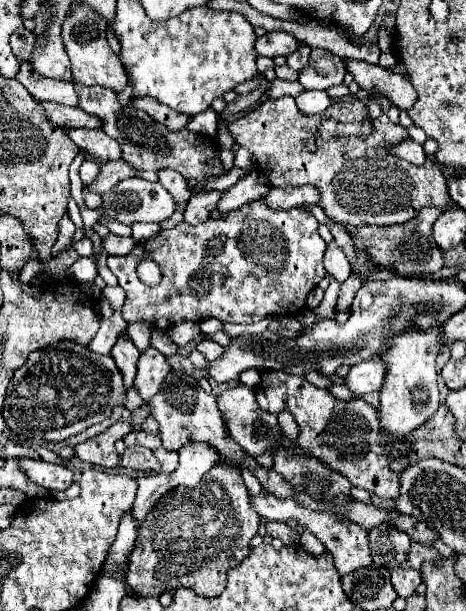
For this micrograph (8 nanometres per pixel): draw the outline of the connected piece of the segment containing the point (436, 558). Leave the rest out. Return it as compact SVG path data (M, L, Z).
M412 544L410 554L408 554L408 562L412 564L412 568L422 570L422 564L424 564L424 562L440 564L440 562L442 562L442 556L438 554L436 548L424 548L424 546L420 546L420 544Z

